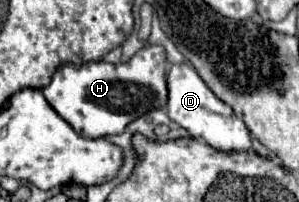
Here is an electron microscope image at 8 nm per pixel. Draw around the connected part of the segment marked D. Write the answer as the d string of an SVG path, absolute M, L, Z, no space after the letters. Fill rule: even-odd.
M189 63L173 65L167 75L167 87L169 87L169 103L167 103L167 115L171 121L187 129L187 133L195 139L203 139L207 145L221 153L231 151L253 151L253 137L251 131L245 127L241 119L235 117L233 109L219 101L211 89L205 85L205 81L195 73L195 69Z

